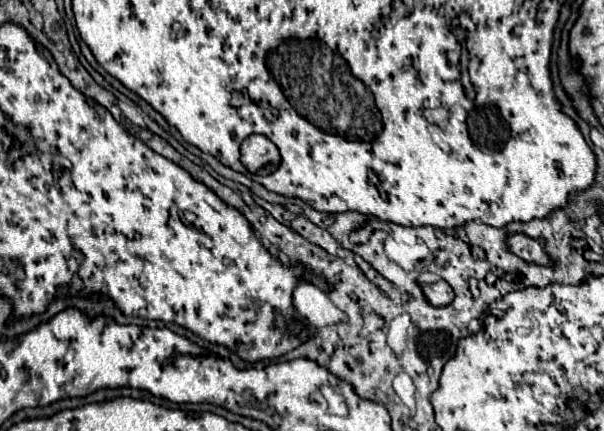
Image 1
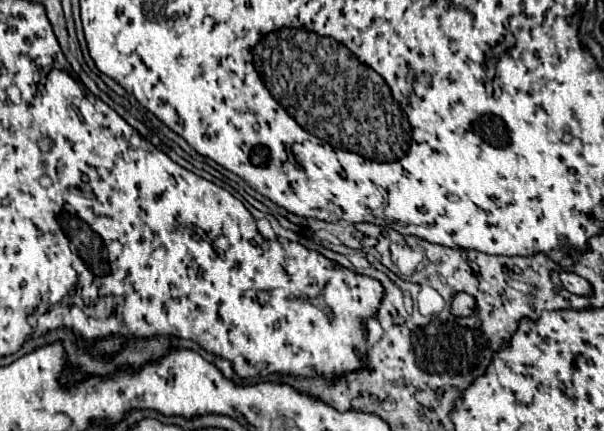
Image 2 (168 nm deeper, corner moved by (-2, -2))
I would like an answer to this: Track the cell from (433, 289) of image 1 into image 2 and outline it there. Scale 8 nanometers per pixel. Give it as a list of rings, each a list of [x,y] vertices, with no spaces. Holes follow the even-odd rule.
[[[454,294],[452,298],[452,314],[454,316],[468,316],[474,310],[474,298],[470,294]]]

